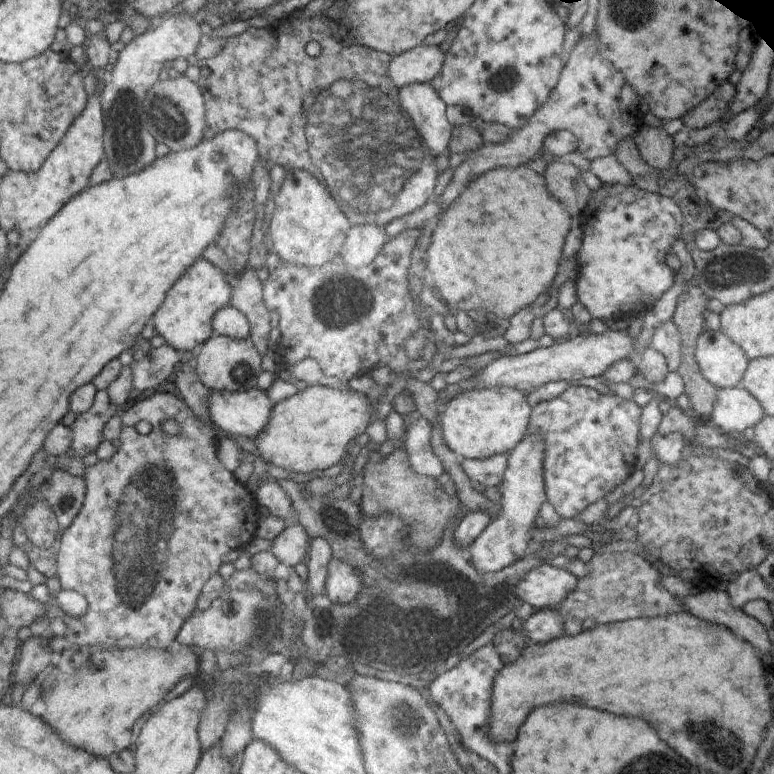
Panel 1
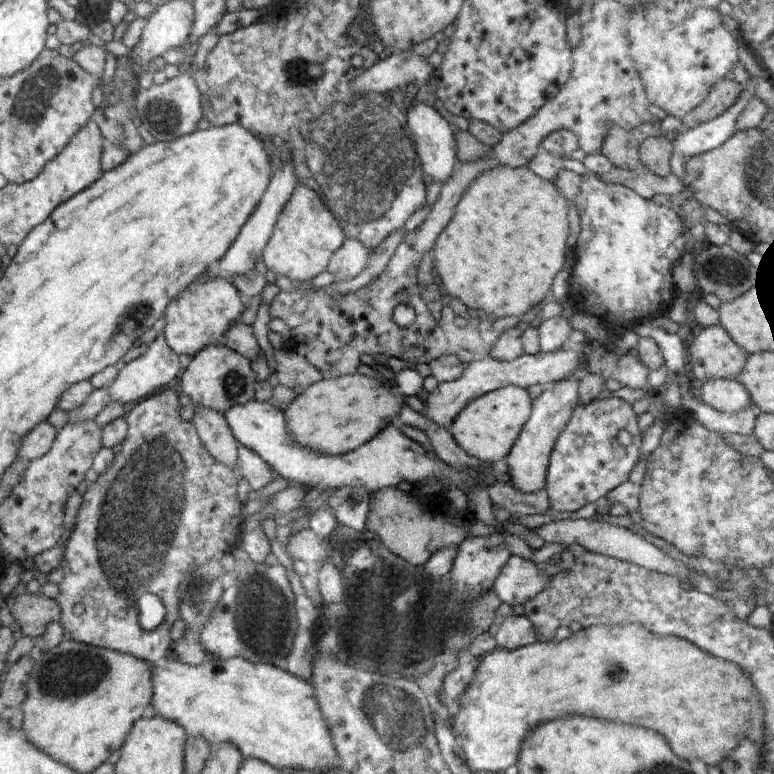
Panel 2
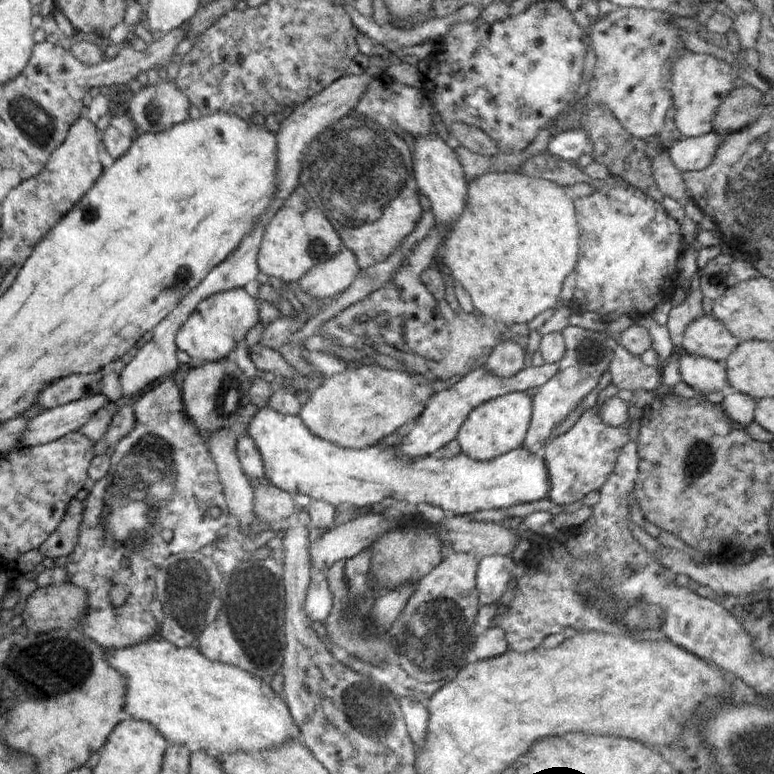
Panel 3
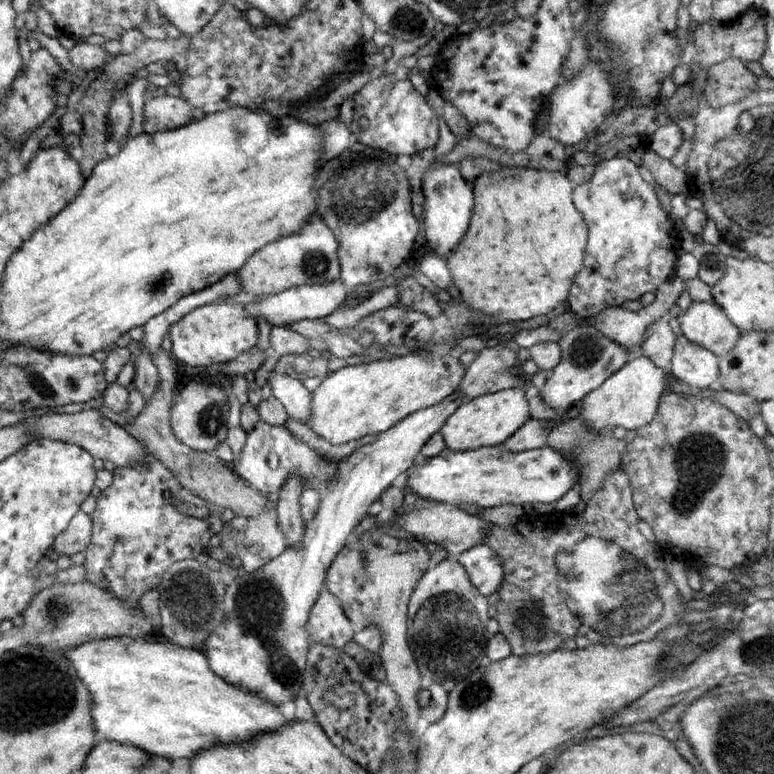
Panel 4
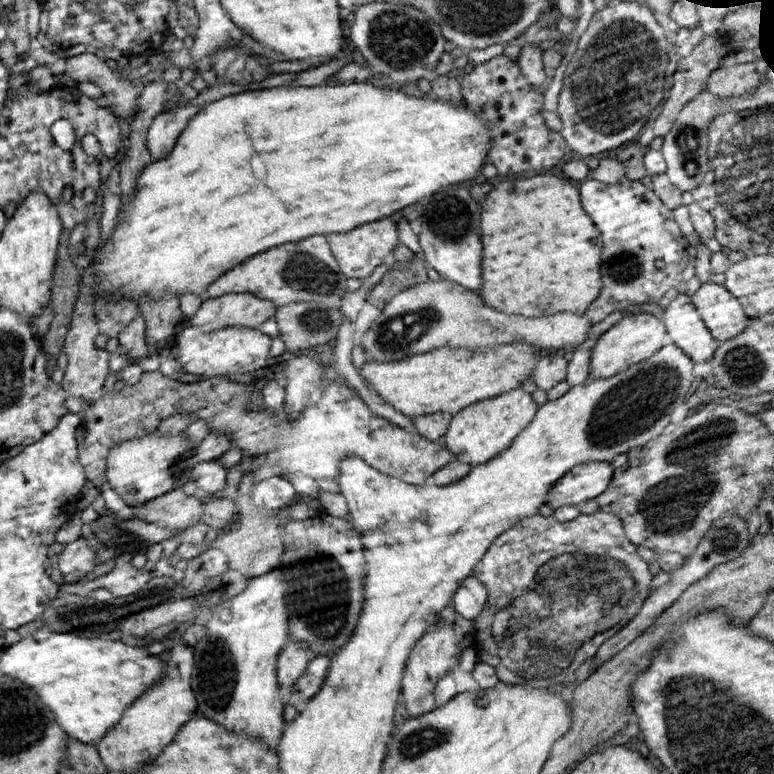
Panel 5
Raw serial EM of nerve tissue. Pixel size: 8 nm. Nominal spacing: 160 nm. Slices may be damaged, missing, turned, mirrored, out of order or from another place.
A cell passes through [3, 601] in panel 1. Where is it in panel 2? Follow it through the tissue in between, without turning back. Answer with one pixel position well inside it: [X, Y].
[35, 613]

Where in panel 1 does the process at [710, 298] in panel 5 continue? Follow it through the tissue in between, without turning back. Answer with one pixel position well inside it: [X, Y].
[723, 364]

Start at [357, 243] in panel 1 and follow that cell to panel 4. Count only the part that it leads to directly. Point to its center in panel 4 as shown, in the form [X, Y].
[305, 303]

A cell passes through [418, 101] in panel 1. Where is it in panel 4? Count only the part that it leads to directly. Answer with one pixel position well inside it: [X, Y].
[449, 198]

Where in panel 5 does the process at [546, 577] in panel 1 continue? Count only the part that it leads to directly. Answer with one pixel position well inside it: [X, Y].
[471, 599]

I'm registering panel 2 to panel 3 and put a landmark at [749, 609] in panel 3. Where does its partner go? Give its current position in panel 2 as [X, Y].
[752, 617]

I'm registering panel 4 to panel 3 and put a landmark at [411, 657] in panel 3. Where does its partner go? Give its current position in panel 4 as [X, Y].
[431, 653]

